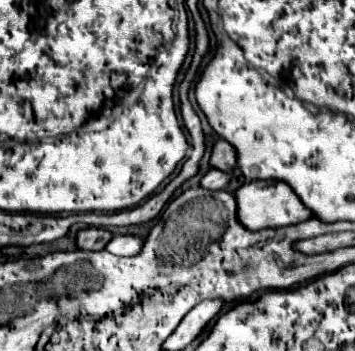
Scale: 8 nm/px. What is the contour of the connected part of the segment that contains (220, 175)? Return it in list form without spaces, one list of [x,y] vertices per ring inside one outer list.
[[[210,169],[204,177],[202,177],[202,187],[206,189],[224,189],[228,183],[230,183],[232,175],[230,173],[224,173],[220,169]]]

